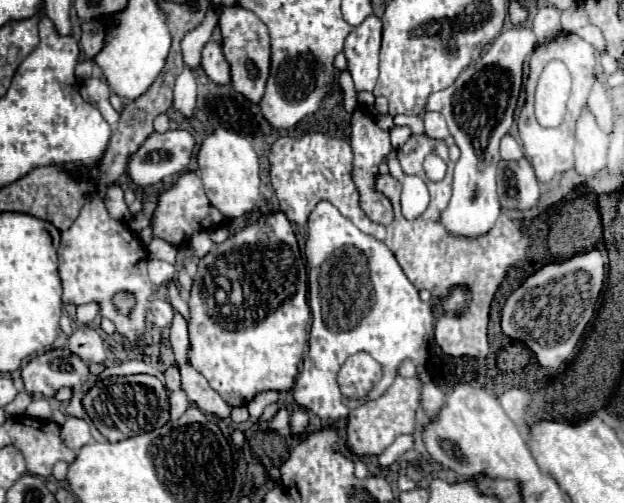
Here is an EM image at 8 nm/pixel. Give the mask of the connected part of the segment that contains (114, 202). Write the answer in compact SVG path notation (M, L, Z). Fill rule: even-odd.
M116 183L108 185L106 187L106 195L104 195L104 203L106 203L106 209L112 213L112 217L124 221L130 217L130 211L126 207L126 201L124 201L124 189Z

